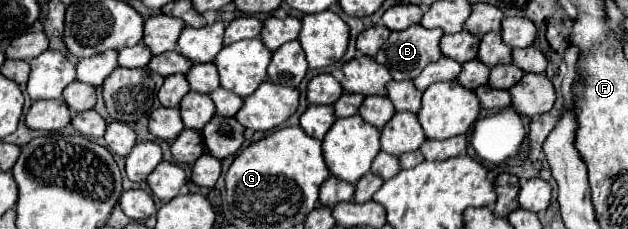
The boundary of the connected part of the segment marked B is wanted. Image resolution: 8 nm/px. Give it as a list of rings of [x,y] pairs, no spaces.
[[[412,25],[404,31],[390,33],[388,41],[376,53],[376,61],[386,65],[392,77],[418,77],[418,73],[432,61],[442,57],[440,53],[440,29],[424,29]]]

